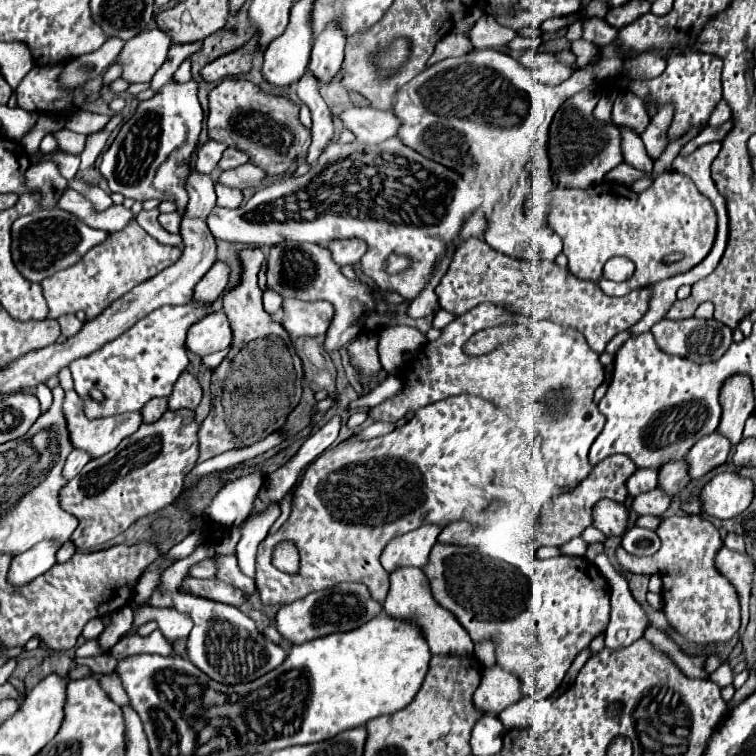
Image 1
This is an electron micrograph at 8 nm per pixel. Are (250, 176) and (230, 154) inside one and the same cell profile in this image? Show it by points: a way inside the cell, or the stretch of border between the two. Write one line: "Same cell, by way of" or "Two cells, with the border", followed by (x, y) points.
Two cells, with the border (216, 173), (223, 172), (229, 169), (235, 169), (235, 167), (240, 167), (241, 165), (244, 165), (245, 163), (249, 162)

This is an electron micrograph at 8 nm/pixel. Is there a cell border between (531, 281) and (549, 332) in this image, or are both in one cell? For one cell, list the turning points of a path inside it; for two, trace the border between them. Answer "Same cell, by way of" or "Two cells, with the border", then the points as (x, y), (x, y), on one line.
Two cells, with the border (514, 315), (527, 315), (527, 317), (531, 315), (531, 317), (537, 317), (537, 319), (549, 319), (553, 323), (572, 327), (577, 331)

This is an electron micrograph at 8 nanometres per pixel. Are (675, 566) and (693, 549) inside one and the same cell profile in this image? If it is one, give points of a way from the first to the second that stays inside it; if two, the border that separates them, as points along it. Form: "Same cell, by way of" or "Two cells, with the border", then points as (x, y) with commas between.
Same cell, by way of (681, 555)

